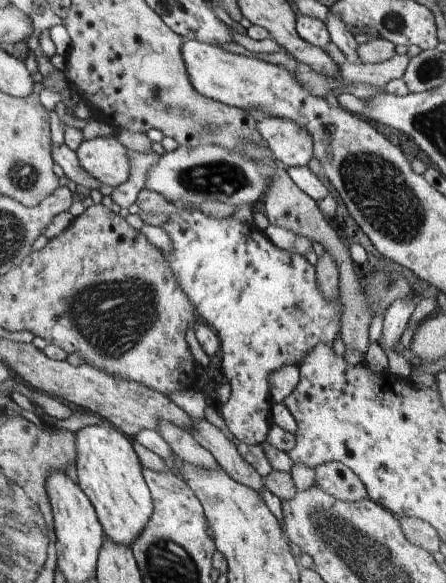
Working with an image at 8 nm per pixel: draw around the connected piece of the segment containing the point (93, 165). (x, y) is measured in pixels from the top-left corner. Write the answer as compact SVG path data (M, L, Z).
M116 135L84 140L75 153L80 166L98 183L116 188L128 180L129 153Z

